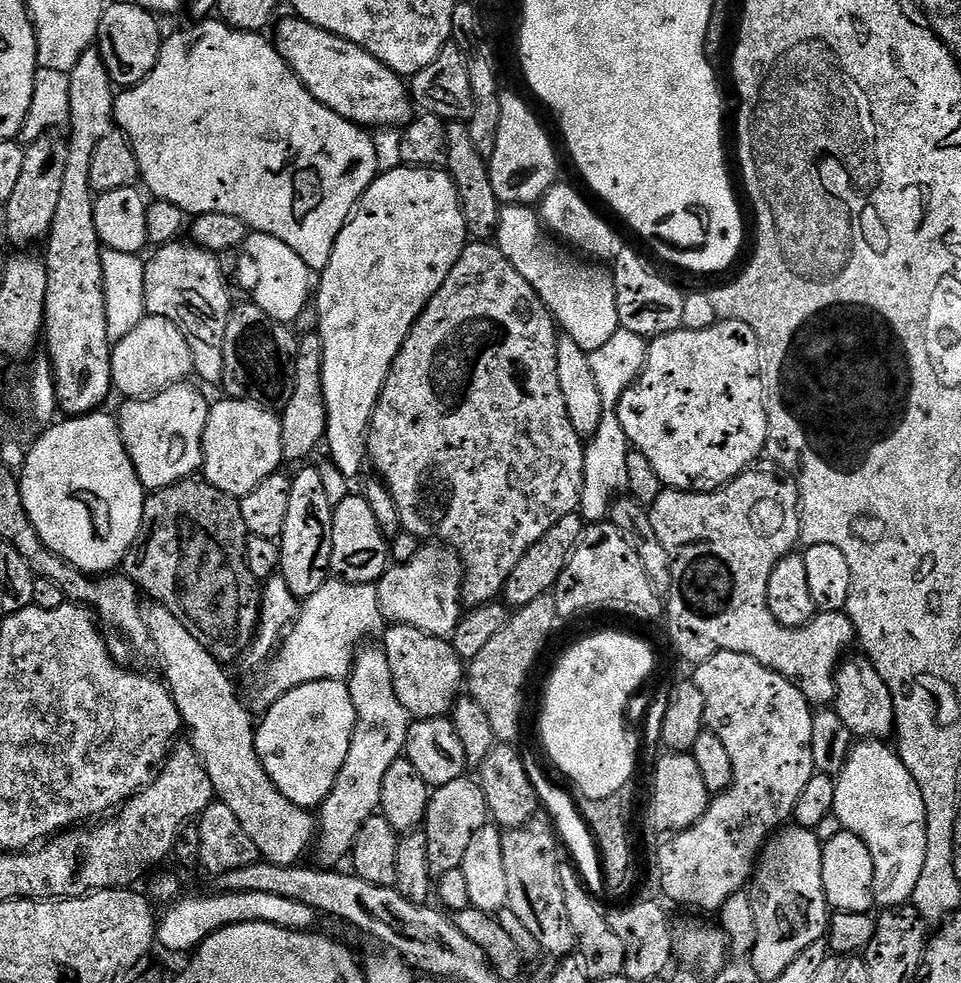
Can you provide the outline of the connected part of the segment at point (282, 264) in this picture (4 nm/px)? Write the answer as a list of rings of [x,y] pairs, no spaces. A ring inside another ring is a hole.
[[[249,231],[248,239],[244,241],[243,251],[248,252],[253,266],[256,267],[255,304],[266,314],[270,314],[274,322],[295,325],[295,320],[297,319],[297,323],[305,315],[304,307],[307,304],[309,307],[310,293],[314,288],[314,276],[306,266],[306,262],[302,262],[302,258],[298,258],[298,254],[294,254],[294,250],[286,246],[286,242],[261,232]]]

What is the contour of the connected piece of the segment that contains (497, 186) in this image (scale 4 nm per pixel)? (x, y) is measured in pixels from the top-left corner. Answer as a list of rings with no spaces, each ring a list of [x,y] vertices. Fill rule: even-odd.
[[[508,90],[501,91],[499,97],[498,143],[494,146],[494,154],[487,157],[494,194],[504,206],[539,205],[544,195],[558,183],[559,176],[556,175],[560,172],[560,164],[556,161],[556,148],[543,122],[532,113],[531,106],[522,97]]]

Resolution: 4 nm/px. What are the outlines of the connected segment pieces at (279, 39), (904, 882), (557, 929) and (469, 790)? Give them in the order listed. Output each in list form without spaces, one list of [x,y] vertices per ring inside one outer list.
[[[288,14],[288,17],[280,25],[278,24],[275,25],[277,28],[274,43],[280,52],[280,57],[292,67],[293,74],[304,83],[306,90],[310,90],[310,94],[314,94],[314,98],[318,98],[318,102],[322,102],[330,110],[334,110],[334,114],[368,130],[400,130],[414,119],[414,101],[405,77],[390,70],[390,66],[386,66],[381,60],[374,58],[374,54],[370,54],[362,46],[358,46],[346,38],[330,34],[326,30],[300,19],[295,14]]]
[[[864,738],[853,747],[852,753],[848,755],[846,766],[840,771],[840,775],[835,777],[836,793],[834,794],[834,815],[842,822],[844,831],[853,832],[858,838],[862,838],[862,842],[866,842],[866,850],[870,850],[870,858],[874,858],[873,901],[875,901],[881,909],[895,910],[907,905],[909,901],[912,900],[914,886],[918,886],[918,878],[922,875],[922,866],[926,863],[926,802],[922,802],[922,790],[918,786],[918,782],[914,782],[910,770],[906,770],[906,766],[901,762],[897,749],[895,747],[887,748],[888,746],[889,745],[883,740]]]
[[[533,822],[523,828],[507,829],[502,835],[503,857],[506,861],[508,903],[526,930],[538,938],[541,949],[555,958],[571,956],[577,951],[576,935],[566,914],[566,894],[562,890],[560,852],[562,844],[557,833],[547,824]]]
[[[467,775],[459,776],[454,782],[435,789],[428,798],[428,812],[424,816],[422,831],[426,834],[426,850],[430,858],[430,870],[434,874],[443,874],[461,867],[466,858],[466,850],[478,830],[490,823],[486,794],[475,779],[468,780]]]

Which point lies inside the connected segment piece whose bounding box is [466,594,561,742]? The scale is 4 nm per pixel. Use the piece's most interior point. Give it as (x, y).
(497, 675)

